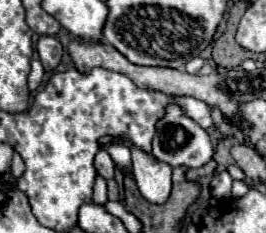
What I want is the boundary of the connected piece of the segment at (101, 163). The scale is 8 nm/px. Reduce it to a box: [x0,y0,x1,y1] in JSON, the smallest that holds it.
[95,138,115,178]

